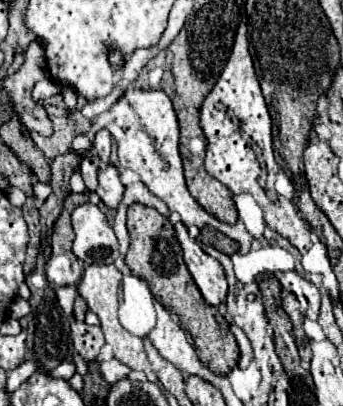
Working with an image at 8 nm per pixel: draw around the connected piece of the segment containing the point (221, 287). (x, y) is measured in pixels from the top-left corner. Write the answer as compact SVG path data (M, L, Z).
M176 223L174 231L184 251L184 261L188 265L188 271L192 273L194 283L198 285L202 297L206 299L208 305L220 305L226 299L226 291L228 291L224 269L214 257L204 253L194 239L190 239L184 223Z

